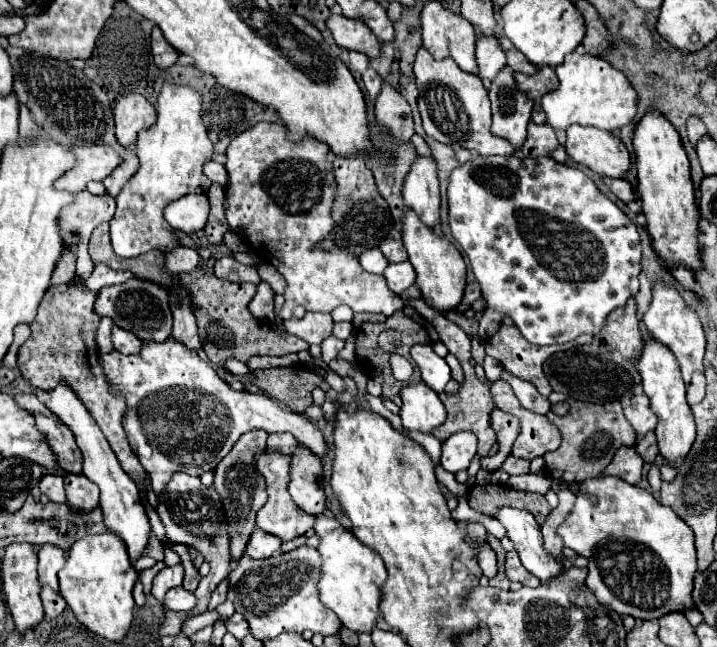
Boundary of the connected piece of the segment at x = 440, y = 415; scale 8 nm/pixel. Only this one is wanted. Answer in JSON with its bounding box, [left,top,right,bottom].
[401,384,445,434]

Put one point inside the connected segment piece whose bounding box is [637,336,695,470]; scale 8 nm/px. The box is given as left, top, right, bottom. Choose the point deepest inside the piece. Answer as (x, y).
(662, 381)

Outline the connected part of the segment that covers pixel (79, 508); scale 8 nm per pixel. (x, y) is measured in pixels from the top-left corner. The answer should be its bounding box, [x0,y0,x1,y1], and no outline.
[65,474,99,512]

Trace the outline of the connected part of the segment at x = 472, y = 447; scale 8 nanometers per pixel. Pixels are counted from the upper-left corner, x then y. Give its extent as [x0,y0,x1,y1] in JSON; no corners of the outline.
[441,432,477,474]

